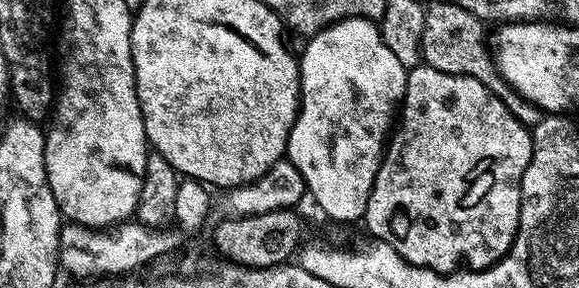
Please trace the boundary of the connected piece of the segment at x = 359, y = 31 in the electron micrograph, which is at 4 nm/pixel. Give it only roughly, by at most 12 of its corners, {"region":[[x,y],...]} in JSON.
{"region":[[373,20],[305,41],[286,156],[366,214],[407,68]]}

